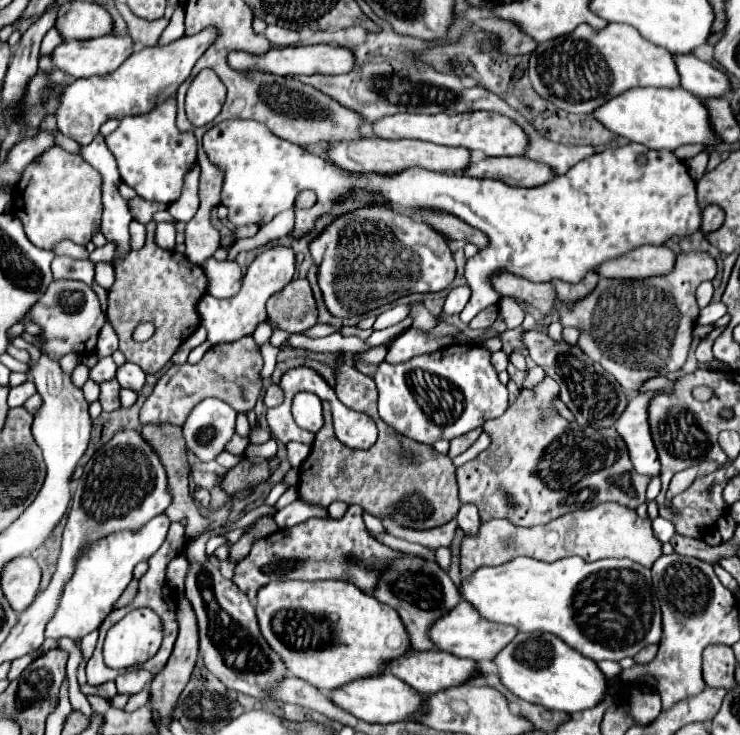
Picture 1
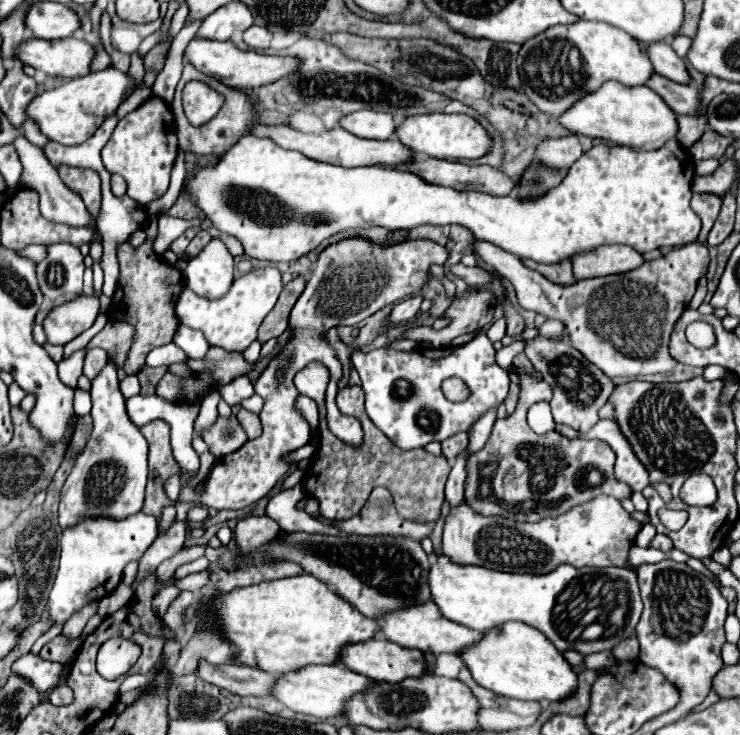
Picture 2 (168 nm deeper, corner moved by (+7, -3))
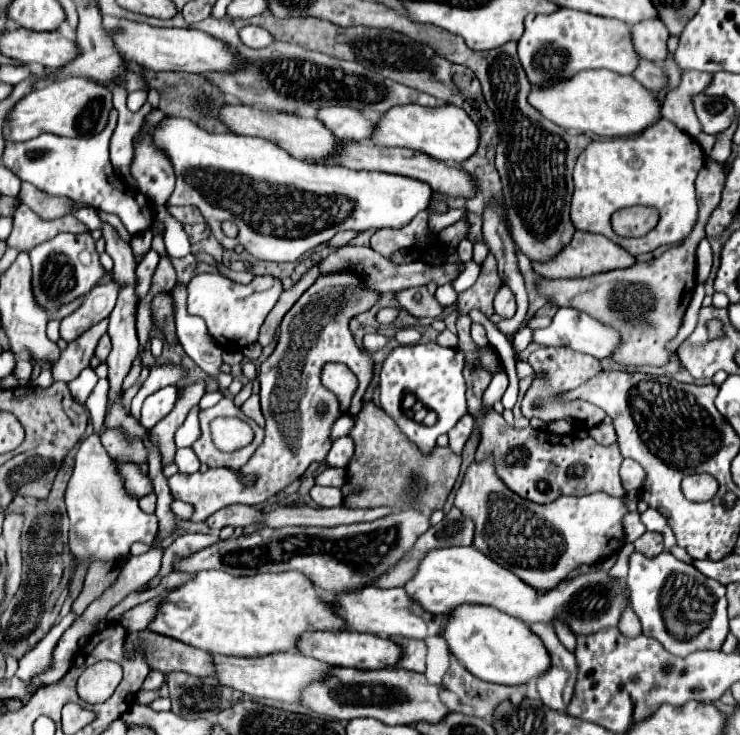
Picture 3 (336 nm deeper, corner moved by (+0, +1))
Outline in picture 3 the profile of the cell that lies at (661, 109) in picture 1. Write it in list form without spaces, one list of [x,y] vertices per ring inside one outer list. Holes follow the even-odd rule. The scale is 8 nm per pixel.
[[[609,69],[581,71],[571,79],[563,79],[547,87],[531,85],[527,99],[545,119],[553,121],[555,125],[599,137],[635,135],[661,119],[661,105],[653,93],[649,93],[631,75],[611,73]]]

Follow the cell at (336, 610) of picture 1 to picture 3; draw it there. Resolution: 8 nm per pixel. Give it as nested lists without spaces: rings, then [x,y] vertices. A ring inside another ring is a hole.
[[[207,569],[197,571],[191,581],[169,591],[147,629],[209,653],[259,657],[291,651],[303,631],[345,629],[345,623],[299,571],[233,577],[219,569]]]

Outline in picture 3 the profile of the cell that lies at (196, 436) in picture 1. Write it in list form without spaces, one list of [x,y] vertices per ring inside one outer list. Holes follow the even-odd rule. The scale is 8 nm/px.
[[[175,285],[175,305],[177,305],[177,313],[175,313],[175,323],[177,323],[177,337],[183,345],[183,349],[187,351],[187,355],[203,369],[203,371],[215,371],[213,375],[219,381],[219,389],[227,389],[229,383],[233,381],[231,375],[221,373],[221,353],[223,349],[219,347],[219,343],[215,343],[215,339],[209,335],[205,321],[201,317],[193,317],[187,315],[185,309],[185,299],[187,299],[187,291],[185,285]]]

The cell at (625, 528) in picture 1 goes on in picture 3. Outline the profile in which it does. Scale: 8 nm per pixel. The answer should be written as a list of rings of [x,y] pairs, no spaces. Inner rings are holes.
[[[491,455],[469,465],[457,489],[455,507],[475,521],[473,545],[537,591],[557,587],[565,579],[563,575],[575,567],[617,553],[625,545],[621,519],[627,507],[619,497],[591,493],[583,497],[559,497],[555,503],[537,505],[503,487],[499,475],[495,475]]]

